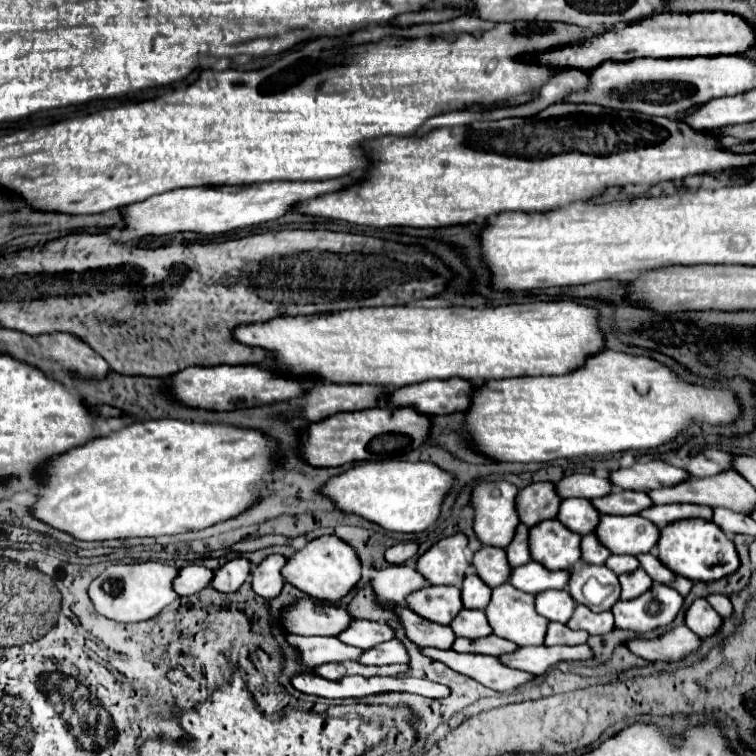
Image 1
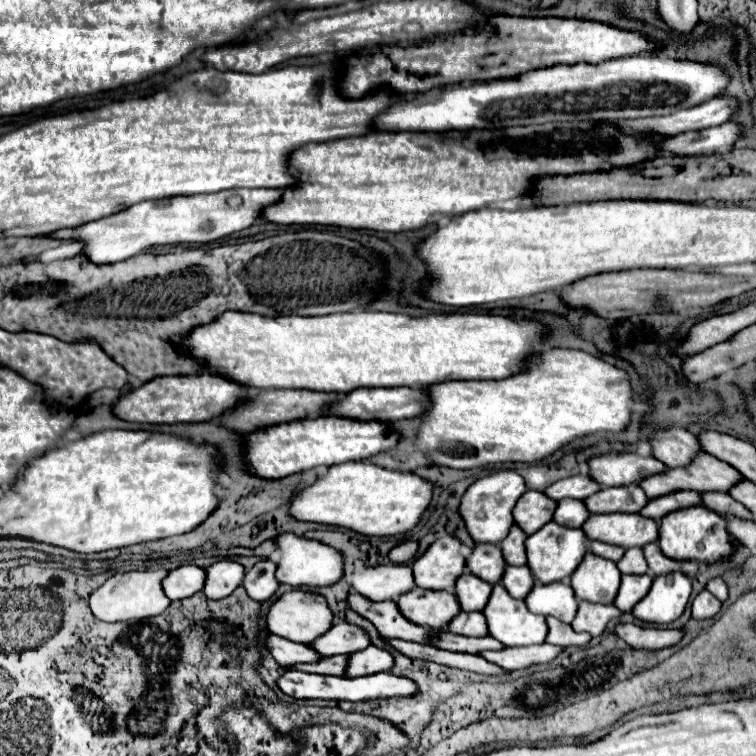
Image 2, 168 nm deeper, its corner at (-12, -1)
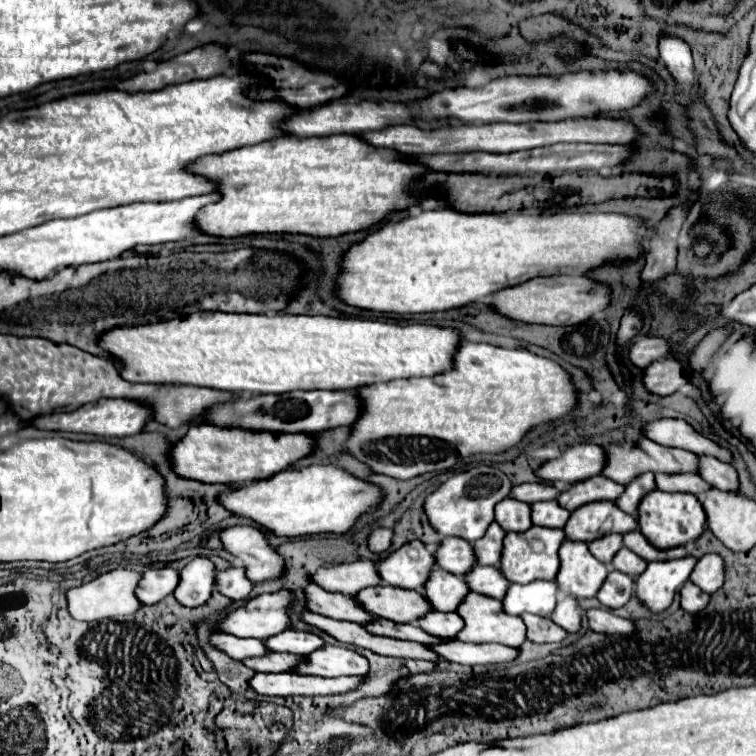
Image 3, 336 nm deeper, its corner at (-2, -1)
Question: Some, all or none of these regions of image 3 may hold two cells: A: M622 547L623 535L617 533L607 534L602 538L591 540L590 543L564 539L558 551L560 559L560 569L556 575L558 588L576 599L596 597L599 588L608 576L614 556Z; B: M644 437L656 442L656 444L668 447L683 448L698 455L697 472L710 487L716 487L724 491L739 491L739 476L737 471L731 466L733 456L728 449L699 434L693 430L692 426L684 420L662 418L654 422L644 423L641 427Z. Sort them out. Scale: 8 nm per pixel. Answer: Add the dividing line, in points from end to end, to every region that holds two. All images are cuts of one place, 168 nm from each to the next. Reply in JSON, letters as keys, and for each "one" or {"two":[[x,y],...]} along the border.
{"A":{"two":[[588,543],[587,546],[590,553],[609,567]]},"B":{"two":[[698,455],[713,455],[730,463]]}}

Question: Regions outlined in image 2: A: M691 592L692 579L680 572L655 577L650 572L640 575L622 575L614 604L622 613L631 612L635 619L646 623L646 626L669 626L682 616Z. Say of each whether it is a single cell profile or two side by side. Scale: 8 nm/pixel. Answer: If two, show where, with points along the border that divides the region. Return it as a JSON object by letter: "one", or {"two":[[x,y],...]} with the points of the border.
{"A":{"two":[[654,577],[649,590],[631,608],[631,611]]}}

